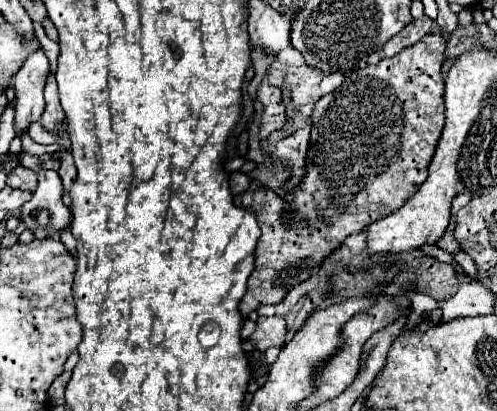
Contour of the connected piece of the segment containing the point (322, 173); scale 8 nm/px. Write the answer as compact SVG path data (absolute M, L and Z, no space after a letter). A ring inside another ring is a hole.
M426 34L420 42L404 48L400 54L354 70L334 92L318 100L318 106L314 108L314 130L308 150L306 176L292 194L292 200L286 200L266 188L248 190L236 196L236 206L252 210L256 214L258 226L262 228L262 236L254 252L254 272L238 306L244 320L262 304L278 304L288 290L308 280L310 274L320 268L324 258L330 256L332 250L340 246L352 232L364 230L370 222L376 222L378 218L398 210L422 186L444 128L446 108L442 64L446 62L446 42L448 38L444 34ZM282 208L290 210L292 224L280 222Z

